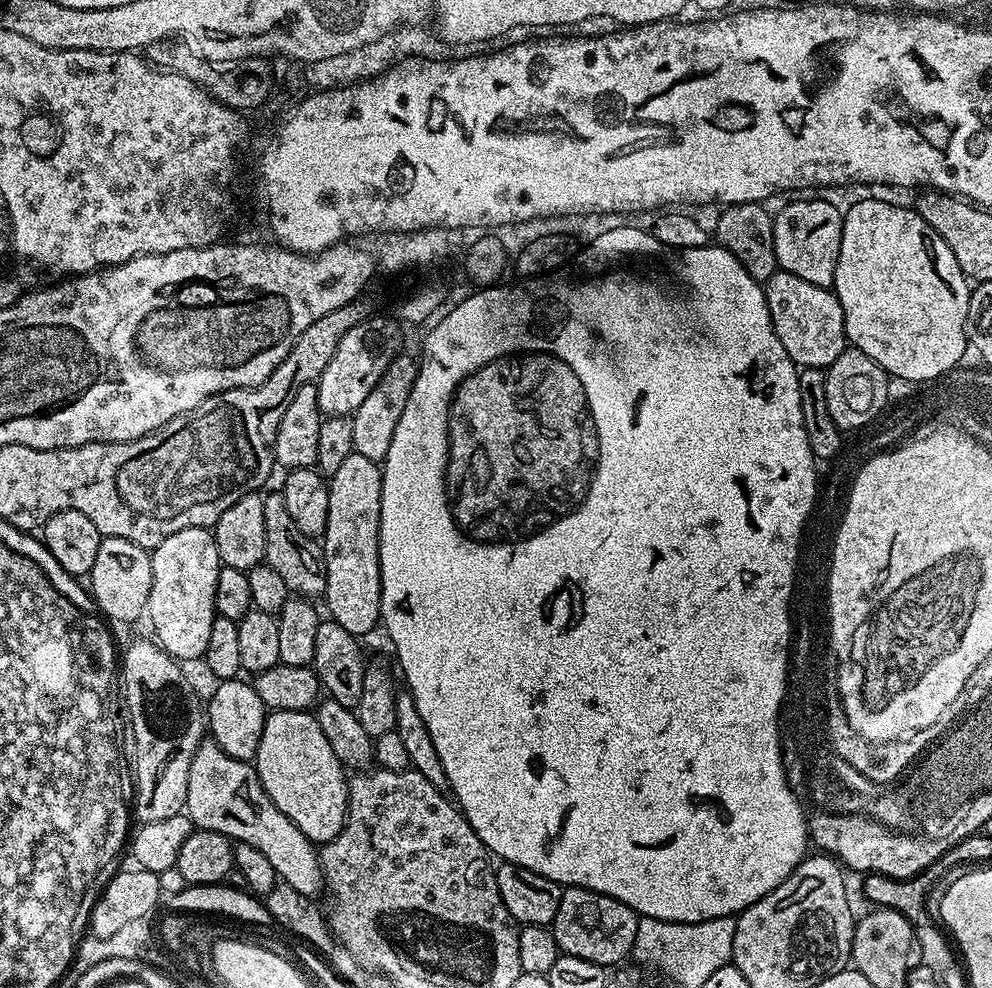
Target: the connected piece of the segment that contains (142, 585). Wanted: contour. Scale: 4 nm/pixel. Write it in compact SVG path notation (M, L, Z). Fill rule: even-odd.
M103 537L98 546L98 555L94 558L91 580L92 596L96 599L97 606L101 608L99 611L109 621L136 620L139 616L143 617L148 610L150 586L154 582L152 553L126 538Z

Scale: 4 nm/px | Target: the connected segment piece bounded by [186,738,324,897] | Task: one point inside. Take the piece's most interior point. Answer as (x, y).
(225, 794)

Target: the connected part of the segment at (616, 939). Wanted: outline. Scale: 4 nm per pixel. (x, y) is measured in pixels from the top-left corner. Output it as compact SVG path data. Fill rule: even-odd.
M565 887L560 893L558 914L550 927L563 955L611 966L632 952L634 938L638 934L638 914L630 906L601 892Z

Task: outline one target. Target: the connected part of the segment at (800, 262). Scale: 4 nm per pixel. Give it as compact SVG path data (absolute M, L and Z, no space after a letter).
M796 200L772 218L774 254L781 272L798 274L814 286L832 288L834 270L838 266L838 250L842 246L844 212L828 200Z

